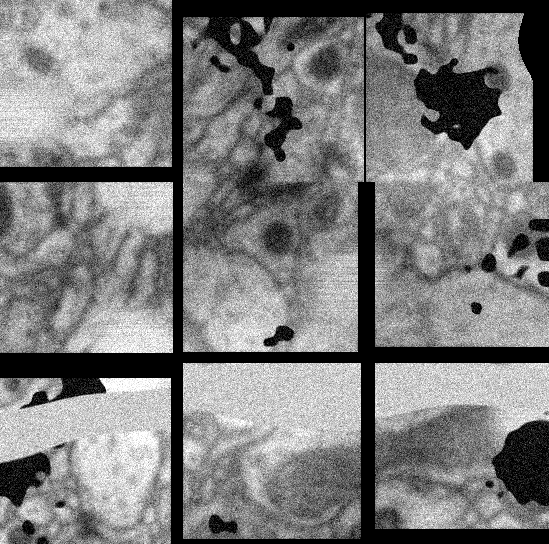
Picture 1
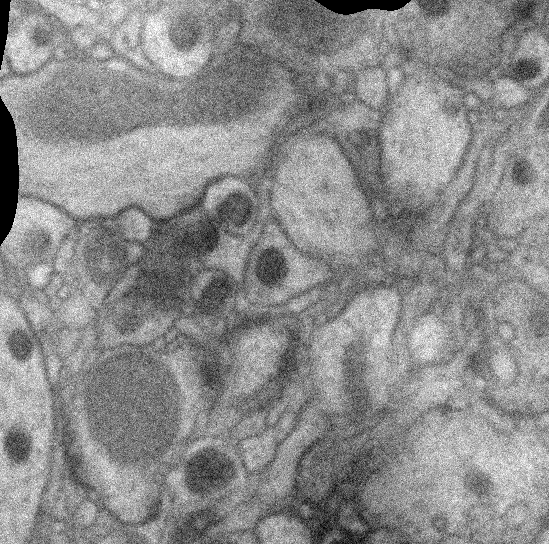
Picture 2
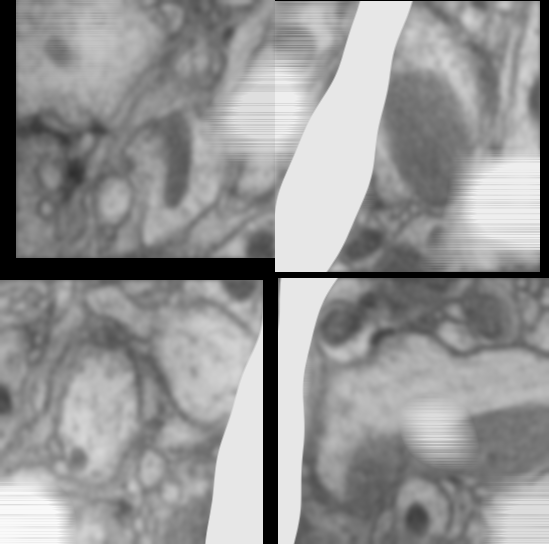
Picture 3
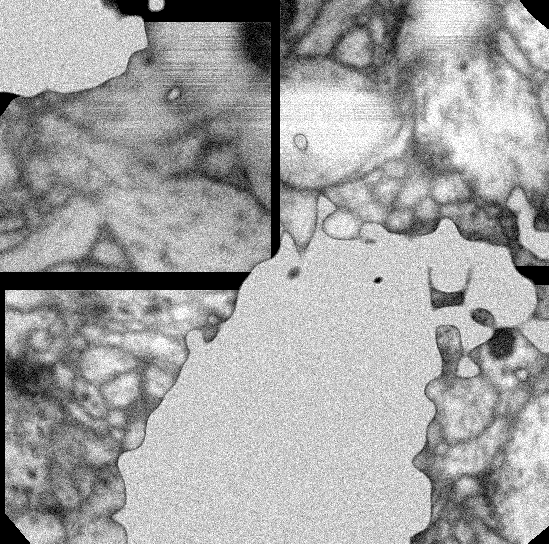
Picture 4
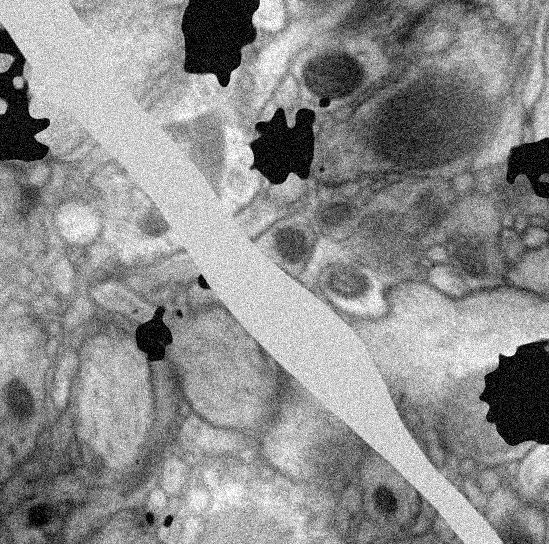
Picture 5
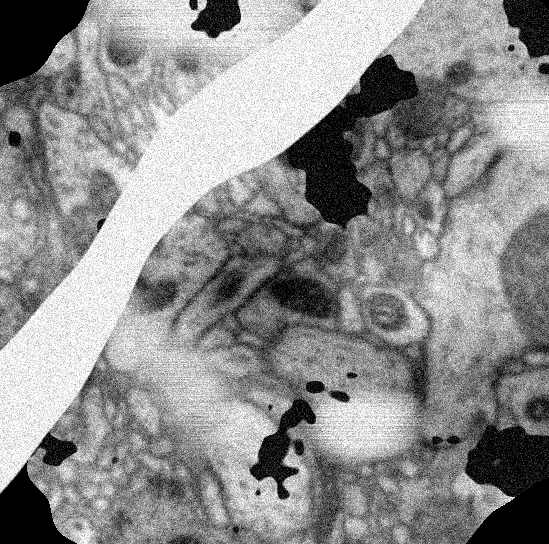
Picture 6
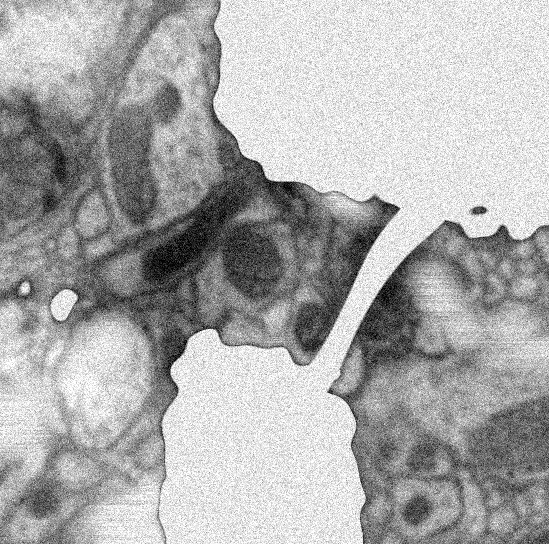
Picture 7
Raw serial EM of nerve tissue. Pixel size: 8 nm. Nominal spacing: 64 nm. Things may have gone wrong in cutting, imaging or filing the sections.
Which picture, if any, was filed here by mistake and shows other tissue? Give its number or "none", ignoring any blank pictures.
4

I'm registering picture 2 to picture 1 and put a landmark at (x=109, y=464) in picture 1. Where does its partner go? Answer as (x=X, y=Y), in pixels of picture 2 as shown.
(x=432, y=129)

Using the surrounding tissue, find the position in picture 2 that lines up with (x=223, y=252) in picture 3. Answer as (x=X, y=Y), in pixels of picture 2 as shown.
(x=312, y=278)

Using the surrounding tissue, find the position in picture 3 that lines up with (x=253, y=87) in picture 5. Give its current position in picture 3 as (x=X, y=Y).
(x=226, y=70)

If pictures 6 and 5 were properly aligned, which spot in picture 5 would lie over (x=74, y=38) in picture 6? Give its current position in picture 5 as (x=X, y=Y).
(x=287, y=18)

